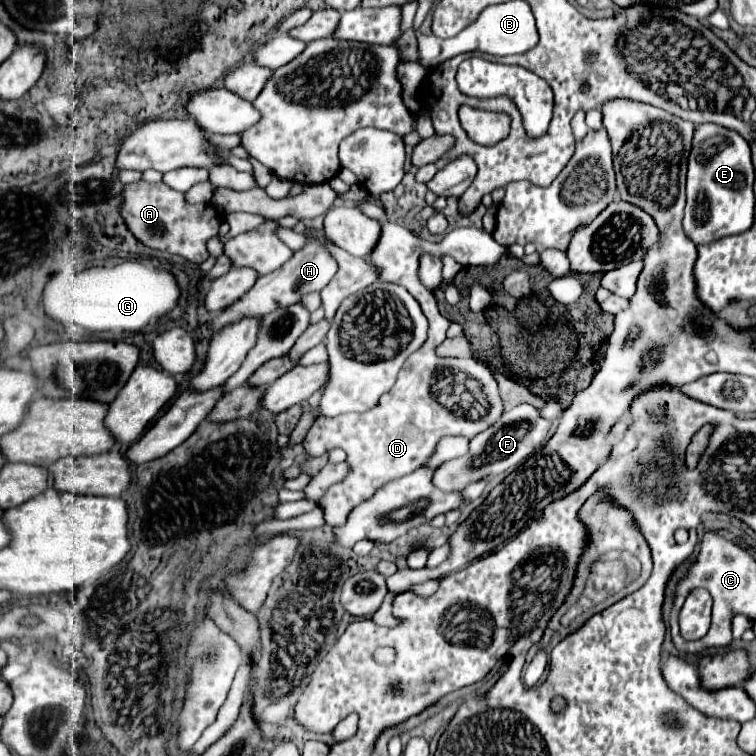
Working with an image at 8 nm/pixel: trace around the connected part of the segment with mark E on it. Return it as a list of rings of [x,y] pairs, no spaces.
[[[717,124],[697,126],[687,172],[687,206],[683,218],[685,234],[697,244],[741,234],[753,226],[755,194],[749,144],[733,130]]]

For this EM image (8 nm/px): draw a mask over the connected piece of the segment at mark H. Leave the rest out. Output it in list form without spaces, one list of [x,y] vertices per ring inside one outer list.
[[[307,238],[305,246],[297,252],[293,252],[289,262],[285,262],[279,270],[273,270],[267,276],[261,276],[255,282],[253,290],[249,290],[249,294],[245,294],[245,298],[241,298],[241,302],[233,304],[229,310],[225,310],[221,316],[217,316],[213,320],[213,328],[219,330],[221,326],[237,322],[245,316],[261,316],[261,314],[269,314],[277,308],[287,308],[291,304],[297,304],[305,294],[321,292],[331,282],[331,278],[337,274],[337,268],[339,268],[337,260],[331,256],[325,242],[319,242],[317,238]]]

